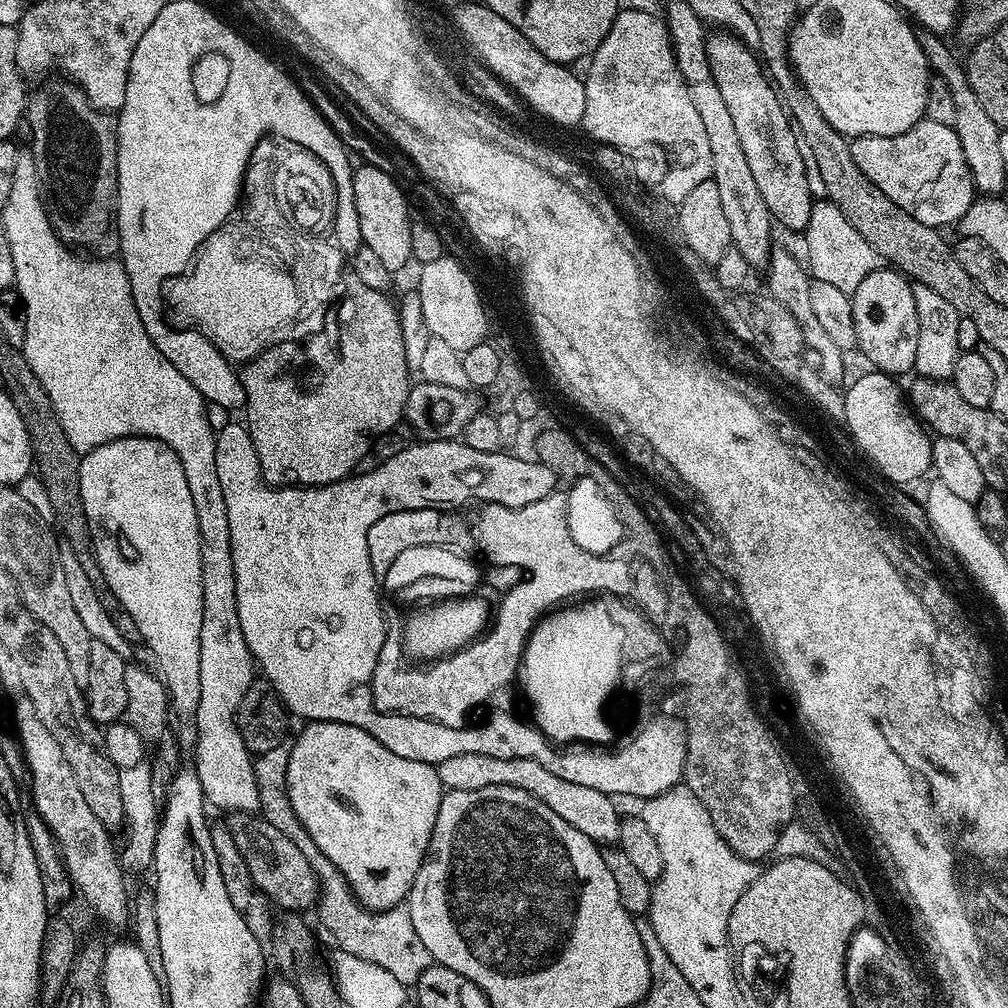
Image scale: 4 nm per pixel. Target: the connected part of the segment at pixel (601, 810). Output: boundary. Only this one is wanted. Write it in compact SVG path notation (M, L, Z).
M458 754L455 758L446 758L446 762L435 765L436 773L445 789L482 790L485 786L514 786L534 794L558 818L566 818L574 830L582 830L586 838L601 846L612 846L620 839L621 813L616 813L617 801L602 790L590 790L590 786L577 786L575 782L565 782L558 774L546 770L546 766L530 758L490 758L490 754Z

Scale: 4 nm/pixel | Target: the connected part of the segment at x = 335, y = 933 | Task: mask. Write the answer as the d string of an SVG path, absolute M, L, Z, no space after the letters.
M329 860L323 861L319 877L320 924L332 935L333 942L337 944L335 947L341 952L354 954L354 958L374 962L382 966L382 970L390 970L390 974L394 974L394 978L406 986L415 986L418 978L422 978L422 974L434 961L430 950L422 946L422 938L418 938L414 922L410 922L407 903L395 904L387 912L372 912L353 896L346 878Z

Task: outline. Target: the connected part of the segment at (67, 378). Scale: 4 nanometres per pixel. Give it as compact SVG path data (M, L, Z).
M22 154L18 158L18 166L14 166L14 178L10 186L10 198L6 198L6 206L2 210L2 222L6 226L6 238L10 241L10 258L14 258L14 278L16 283L14 291L22 298L24 313L26 314L26 338L24 339L23 353L26 362L30 362L30 370L38 374L38 382L42 386L51 389L52 384L60 392L68 395L68 400L60 400L55 390L49 391L48 397L62 422L62 430L66 430L66 438L70 438L70 446L81 454L97 448L103 444L114 442L118 438L127 436L149 436L155 440L161 440L182 462L182 470L186 470L186 482L190 482L190 494L194 494L194 510L198 510L198 530L200 531L200 549L202 550L202 638L200 639L200 661L202 662L202 699L198 702L198 714L196 715L196 742L194 753L196 761L194 767L198 778L202 782L204 799L209 805L216 808L225 808L228 814L256 814L260 811L260 799L258 798L258 778L256 777L256 765L253 753L249 752L246 742L242 742L240 732L236 729L236 711L246 694L246 690L252 685L254 679L254 661L250 654L250 646L246 646L246 637L242 634L242 622L238 622L238 594L236 593L234 554L232 553L232 542L230 536L230 518L226 518L226 497L222 494L222 482L218 482L218 466L214 462L214 450L216 449L216 433L213 432L210 422L206 418L208 404L166 358L158 350L155 341L146 334L146 326L138 318L138 310L134 306L134 298L130 294L130 278L126 278L124 265L116 258L89 258L79 251L73 250L65 244L52 230L52 223L48 221L48 210L42 195L40 179L36 173L36 163L32 161L31 155Z

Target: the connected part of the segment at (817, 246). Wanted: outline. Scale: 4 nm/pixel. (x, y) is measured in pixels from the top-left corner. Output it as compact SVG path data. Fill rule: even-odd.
M820 198L813 203L810 210L810 222L802 233L804 244L808 247L807 267L815 279L830 282L830 286L838 286L838 290L851 294L875 268L881 267L882 261L878 250L850 226L846 214L838 210L838 206L827 199Z

